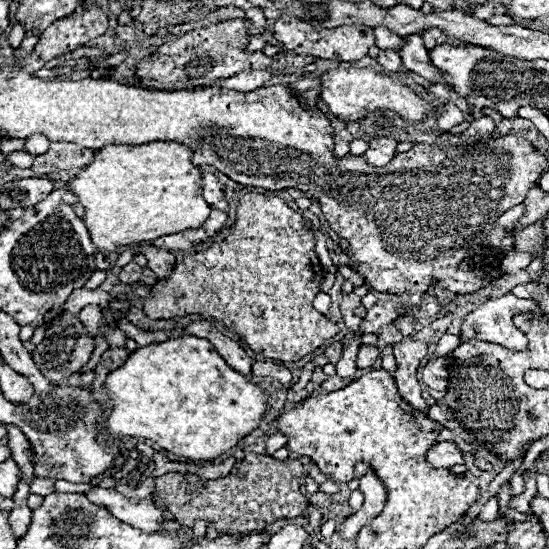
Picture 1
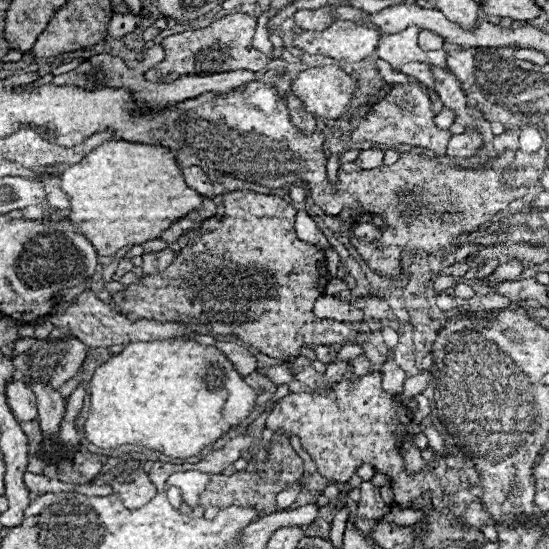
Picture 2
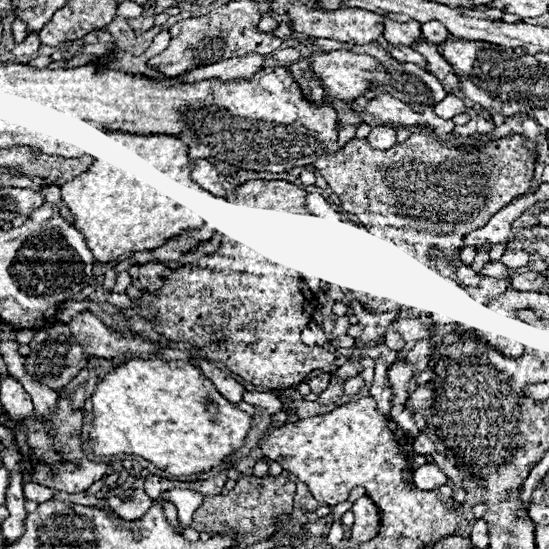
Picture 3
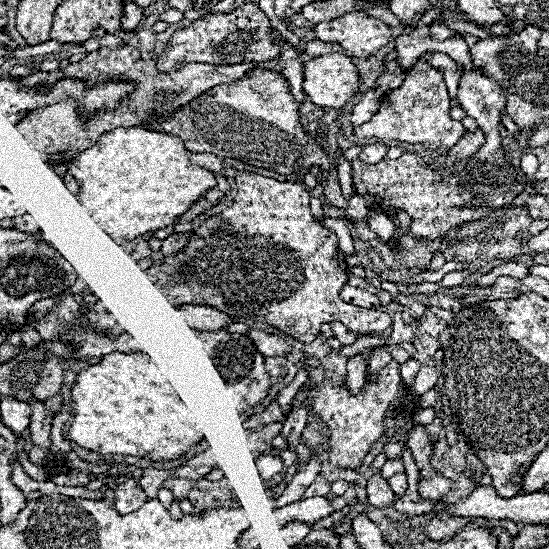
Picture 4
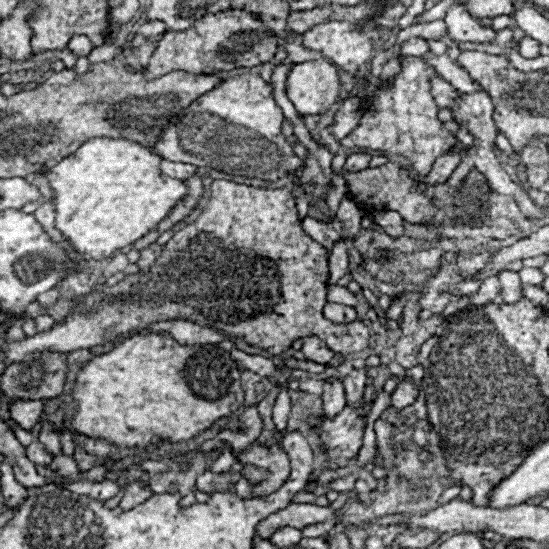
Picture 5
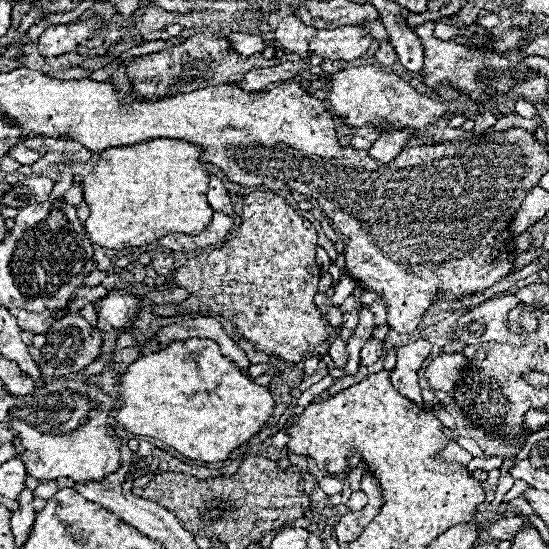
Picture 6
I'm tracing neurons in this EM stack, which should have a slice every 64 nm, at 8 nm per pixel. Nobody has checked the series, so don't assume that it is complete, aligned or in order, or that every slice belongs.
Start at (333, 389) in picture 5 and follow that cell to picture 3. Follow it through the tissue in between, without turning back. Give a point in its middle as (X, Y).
(334, 393)

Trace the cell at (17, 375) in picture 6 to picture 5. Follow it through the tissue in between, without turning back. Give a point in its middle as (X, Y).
(26, 414)

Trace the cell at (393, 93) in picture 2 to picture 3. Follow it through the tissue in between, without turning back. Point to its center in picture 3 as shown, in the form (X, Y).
(392, 110)

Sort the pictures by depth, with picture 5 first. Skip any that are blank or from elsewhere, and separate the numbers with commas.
5, 4, 2, 3, 1, 6

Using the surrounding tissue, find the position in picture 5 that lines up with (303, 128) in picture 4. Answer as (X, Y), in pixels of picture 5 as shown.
(291, 137)

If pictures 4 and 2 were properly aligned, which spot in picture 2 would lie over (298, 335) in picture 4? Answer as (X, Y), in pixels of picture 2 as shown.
(272, 353)

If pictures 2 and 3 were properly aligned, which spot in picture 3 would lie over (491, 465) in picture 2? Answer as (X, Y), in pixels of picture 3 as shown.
(484, 484)

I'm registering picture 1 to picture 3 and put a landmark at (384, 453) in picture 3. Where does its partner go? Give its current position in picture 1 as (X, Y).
(393, 430)

